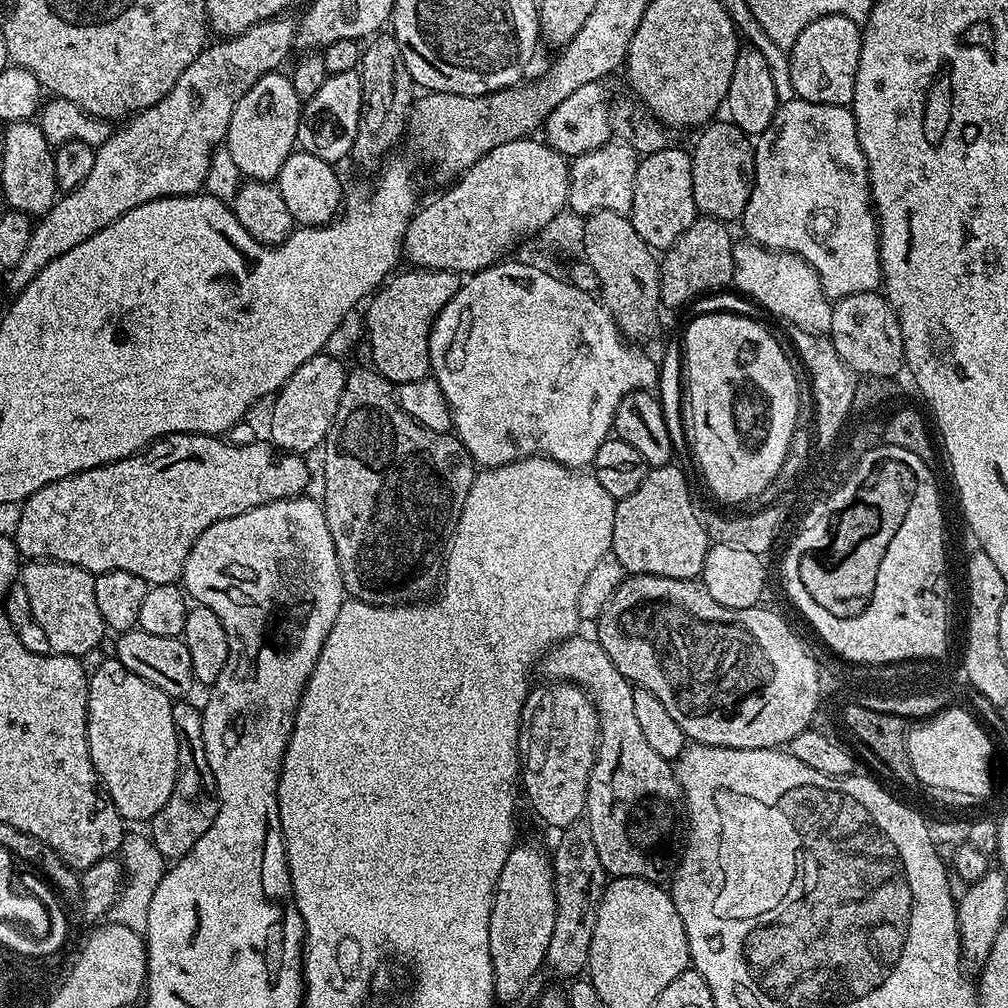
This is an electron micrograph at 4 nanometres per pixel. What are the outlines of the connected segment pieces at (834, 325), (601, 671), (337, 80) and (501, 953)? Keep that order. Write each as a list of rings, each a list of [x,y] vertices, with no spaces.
[[[864,291],[862,294],[848,295],[844,299],[837,300],[833,303],[831,312],[831,330],[828,333],[829,340],[834,345],[840,357],[847,362],[852,369],[859,375],[871,376],[874,372],[886,372],[888,366],[884,362],[876,362],[878,358],[874,356],[874,346],[878,346],[880,336],[896,336],[894,342],[886,346],[892,346],[894,350],[894,360],[898,358],[898,350],[902,343],[901,326],[897,322],[896,312],[893,310],[887,297],[879,291]]]
[[[577,634],[569,640],[562,640],[559,644],[548,649],[542,657],[545,677],[556,682],[577,684],[584,689],[596,705],[600,734],[596,746],[596,761],[590,774],[588,783],[588,807],[586,809],[586,822],[590,826],[590,834],[594,834],[594,846],[598,850],[598,858],[602,862],[605,873],[609,877],[629,876],[657,882],[671,881],[674,875],[673,865],[664,864],[672,856],[668,848],[668,840],[676,836],[676,827],[681,827],[682,817],[685,815],[684,791],[676,777],[673,765],[657,754],[642,734],[634,714],[634,687],[627,678],[610,662],[610,654],[602,650],[600,641],[591,635]]]
[[[359,71],[334,74],[322,82],[318,94],[303,101],[296,142],[299,151],[314,154],[327,164],[339,165],[339,160],[349,159],[358,131],[359,110],[362,108],[362,78]]]
[[[523,840],[513,845],[505,865],[499,871],[490,912],[490,958],[491,972],[494,974],[495,999],[501,1003],[517,997],[519,991],[530,982],[530,978],[537,975],[543,967],[556,917],[556,891],[553,878],[549,853],[544,852],[536,843]]]

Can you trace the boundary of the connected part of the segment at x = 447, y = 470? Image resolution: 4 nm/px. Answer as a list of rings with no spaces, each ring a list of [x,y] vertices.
[[[365,366],[365,368],[356,368],[347,373],[344,389],[342,390],[342,398],[338,402],[338,414],[334,414],[334,422],[328,431],[328,437],[324,439],[322,445],[322,453],[324,452],[324,496],[322,495],[322,503],[324,513],[326,514],[326,522],[330,526],[330,538],[334,538],[334,550],[338,554],[338,570],[342,574],[342,582],[344,583],[344,591],[353,600],[361,600],[367,604],[374,606],[390,606],[391,604],[414,604],[424,602],[429,599],[439,589],[444,575],[444,562],[448,555],[448,550],[452,542],[452,532],[456,528],[458,518],[462,514],[462,506],[466,502],[466,494],[470,494],[470,486],[476,481],[477,465],[474,463],[471,454],[466,450],[466,446],[462,446],[462,442],[455,434],[448,432],[439,432],[438,430],[430,430],[426,426],[419,424],[414,418],[410,418],[410,414],[406,414],[406,410],[402,410],[402,406],[396,400],[394,385],[389,382],[382,374],[378,374],[375,368]]]

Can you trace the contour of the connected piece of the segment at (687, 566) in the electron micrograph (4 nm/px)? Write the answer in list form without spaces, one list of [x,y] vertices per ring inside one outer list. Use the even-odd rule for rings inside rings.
[[[675,463],[664,464],[660,468],[649,468],[642,486],[626,498],[616,502],[614,510],[614,534],[612,535],[611,555],[622,562],[625,573],[634,576],[661,576],[679,580],[696,580],[704,571],[710,543],[705,530],[698,526],[694,518],[697,505],[692,502],[692,492],[684,472]]]

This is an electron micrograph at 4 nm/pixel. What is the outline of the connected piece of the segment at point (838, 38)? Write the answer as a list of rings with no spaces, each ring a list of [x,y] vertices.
[[[823,16],[810,22],[810,26],[798,34],[798,42],[794,42],[787,53],[790,82],[795,95],[806,102],[849,107],[854,98],[861,35],[861,25],[845,16]]]

